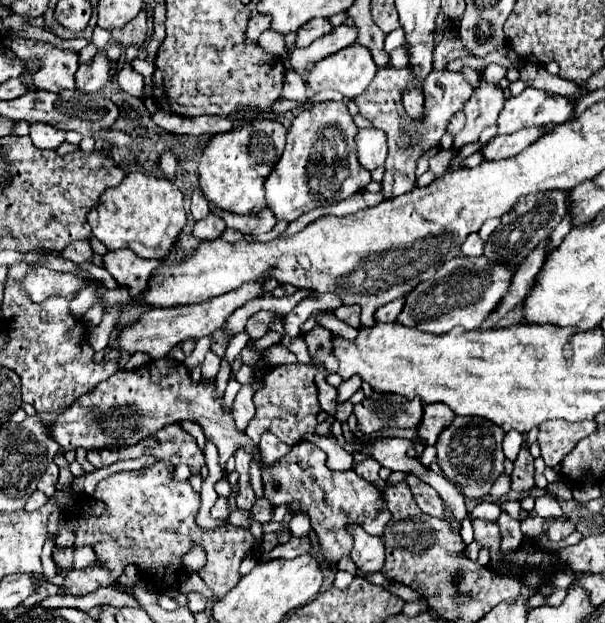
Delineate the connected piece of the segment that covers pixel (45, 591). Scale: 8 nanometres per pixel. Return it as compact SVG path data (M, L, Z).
M42 581L39 588L28 596L23 602L22 607L31 607L35 603L44 600L45 598L53 595L64 595L65 592L60 586L53 585L47 581Z

